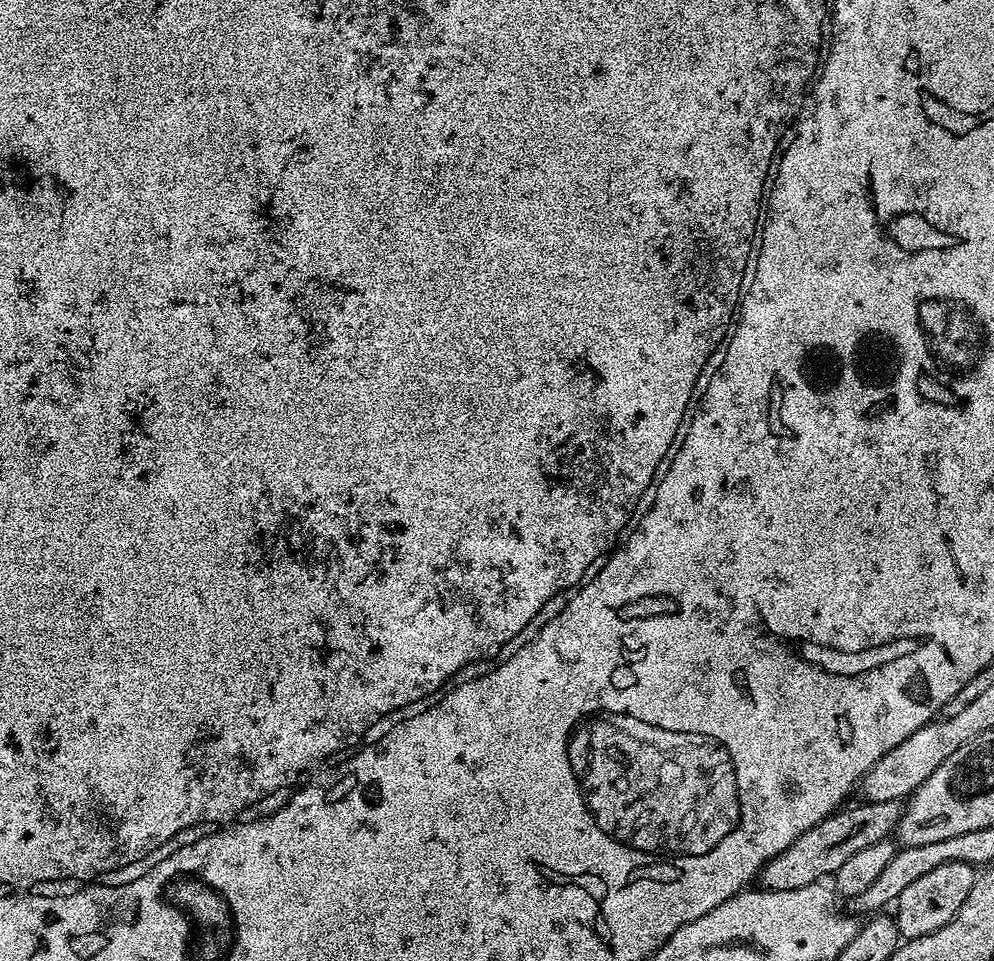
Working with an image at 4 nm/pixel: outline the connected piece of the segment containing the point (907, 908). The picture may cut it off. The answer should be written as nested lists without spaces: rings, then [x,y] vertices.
[[[946,862],[930,870],[928,874],[922,874],[918,882],[910,882],[910,886],[902,890],[894,905],[894,919],[901,937],[913,940],[946,926],[946,922],[950,922],[958,914],[962,902],[966,902],[966,894],[970,894],[970,886],[974,886],[977,875],[977,869],[973,865]]]

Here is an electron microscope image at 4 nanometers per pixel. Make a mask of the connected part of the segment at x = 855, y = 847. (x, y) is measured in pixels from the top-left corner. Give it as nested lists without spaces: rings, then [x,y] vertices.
[[[901,801],[859,803],[853,808],[837,808],[822,822],[810,826],[810,830],[794,838],[794,842],[790,842],[782,854],[770,858],[760,871],[759,887],[765,892],[777,892],[802,890],[802,886],[821,883],[835,874],[838,866],[842,866],[851,855],[858,854],[858,850],[866,850],[866,846],[874,846],[874,842],[882,842],[895,833],[902,811]]]

